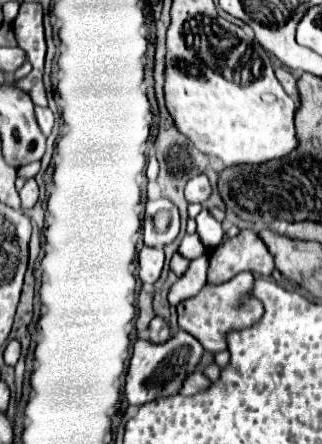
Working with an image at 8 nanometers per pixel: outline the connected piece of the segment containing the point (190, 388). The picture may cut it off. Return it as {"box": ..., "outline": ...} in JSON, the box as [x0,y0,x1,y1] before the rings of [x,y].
{"box":[179,372,211,396],"outline":[[[193,372],[193,376],[187,376],[185,378],[185,384],[181,386],[181,392],[179,394],[183,394],[183,396],[191,396],[191,394],[195,394],[195,392],[199,392],[199,390],[203,390],[203,388],[207,388],[211,382],[203,376],[203,372]]]}

